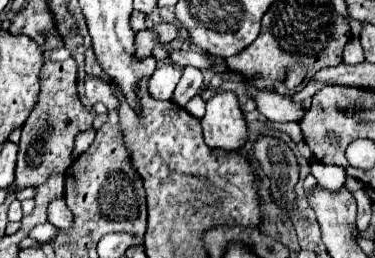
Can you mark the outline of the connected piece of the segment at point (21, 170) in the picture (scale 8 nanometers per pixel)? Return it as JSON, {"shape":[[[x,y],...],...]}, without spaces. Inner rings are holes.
{"shape":[[[70,57],[66,61],[46,61],[40,71],[40,99],[34,111],[30,113],[26,125],[22,127],[22,137],[18,143],[18,163],[16,163],[16,185],[38,187],[40,181],[46,181],[50,173],[64,173],[72,163],[74,137],[80,131],[92,127],[92,113],[80,103],[78,91],[78,65]]]}

